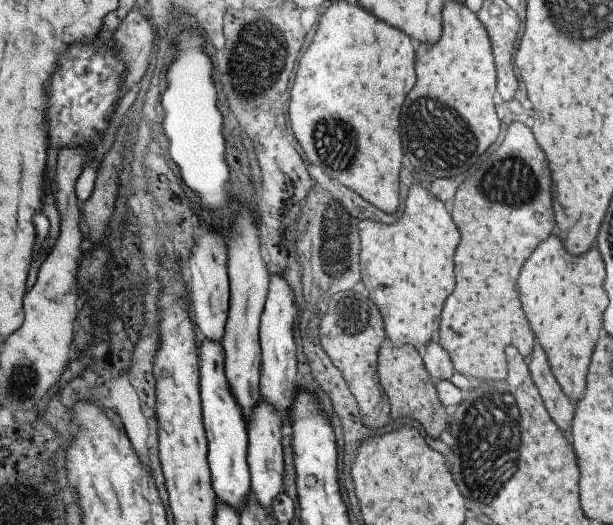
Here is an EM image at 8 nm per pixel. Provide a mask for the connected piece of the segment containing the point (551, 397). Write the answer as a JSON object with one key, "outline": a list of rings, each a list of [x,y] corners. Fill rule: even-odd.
{"outline":[[[534,341],[534,349],[530,353],[530,363],[527,368],[552,421],[556,421],[556,425],[564,429],[564,432],[570,429],[574,404],[562,393],[562,389],[554,379],[538,341]]]}

